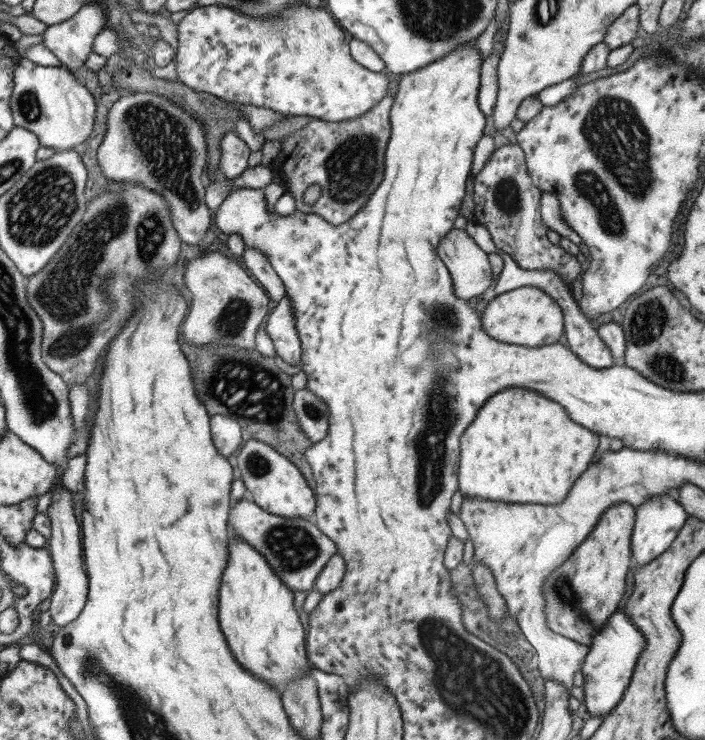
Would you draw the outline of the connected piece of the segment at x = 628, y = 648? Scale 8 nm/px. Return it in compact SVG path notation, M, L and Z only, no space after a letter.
M617 608L613 613L603 627L591 637L589 651L581 665L583 702L591 718L603 717L615 708L623 696L625 687L630 683L635 661L639 659L639 653L643 651L645 645L643 634L623 615L623 608Z

